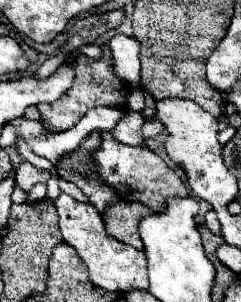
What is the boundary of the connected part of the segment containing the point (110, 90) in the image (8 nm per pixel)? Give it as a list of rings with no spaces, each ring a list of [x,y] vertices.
[[[77,54],[75,56],[75,62],[73,62],[73,68],[75,68],[75,82],[73,86],[55,102],[51,104],[39,104],[39,112],[43,116],[43,128],[45,130],[51,130],[51,132],[63,132],[71,126],[75,126],[79,122],[79,118],[95,108],[95,106],[113,106],[113,108],[123,108],[125,106],[125,100],[127,100],[127,94],[129,94],[129,86],[123,84],[115,74],[113,74],[113,68],[111,68],[111,58],[107,54],[103,54],[101,60],[91,60],[83,54]]]

